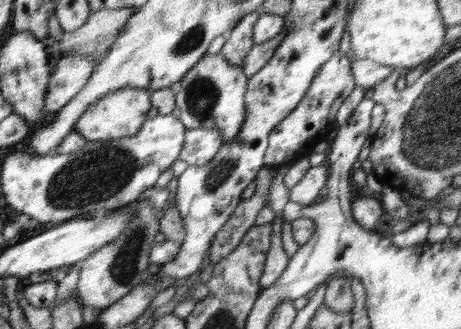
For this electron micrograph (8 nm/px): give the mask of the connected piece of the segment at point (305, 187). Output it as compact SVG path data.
M322 162L322 164L318 166L311 167L306 172L306 175L290 189L289 200L302 205L314 203L329 177L330 168L328 168L325 162Z

